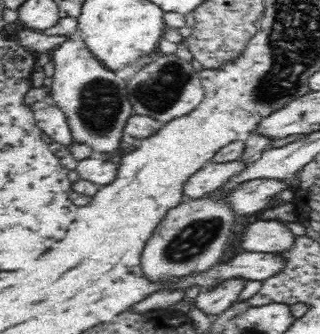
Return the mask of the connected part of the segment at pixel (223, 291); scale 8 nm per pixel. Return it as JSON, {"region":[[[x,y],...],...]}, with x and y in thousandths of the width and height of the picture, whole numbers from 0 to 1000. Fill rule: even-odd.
{"region":[[[722,832],[678,853],[669,865],[628,868],[606,895],[609,916],[634,934],[634,940],[659,940],[659,946],[684,946],[691,934],[703,934],[728,907],[738,904],[744,880],[759,868],[763,844],[750,832]]]}

